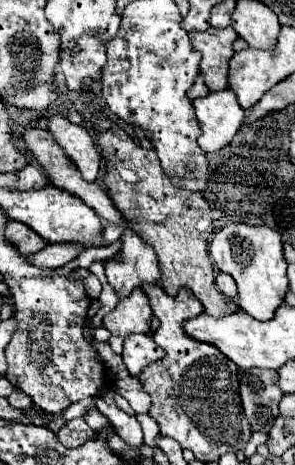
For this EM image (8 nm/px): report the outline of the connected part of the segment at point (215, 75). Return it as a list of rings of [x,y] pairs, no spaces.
[[[232,27],[226,29],[208,29],[208,31],[190,31],[190,41],[196,51],[202,53],[200,75],[208,91],[222,91],[228,87],[228,61],[234,55],[232,43],[236,39]]]

